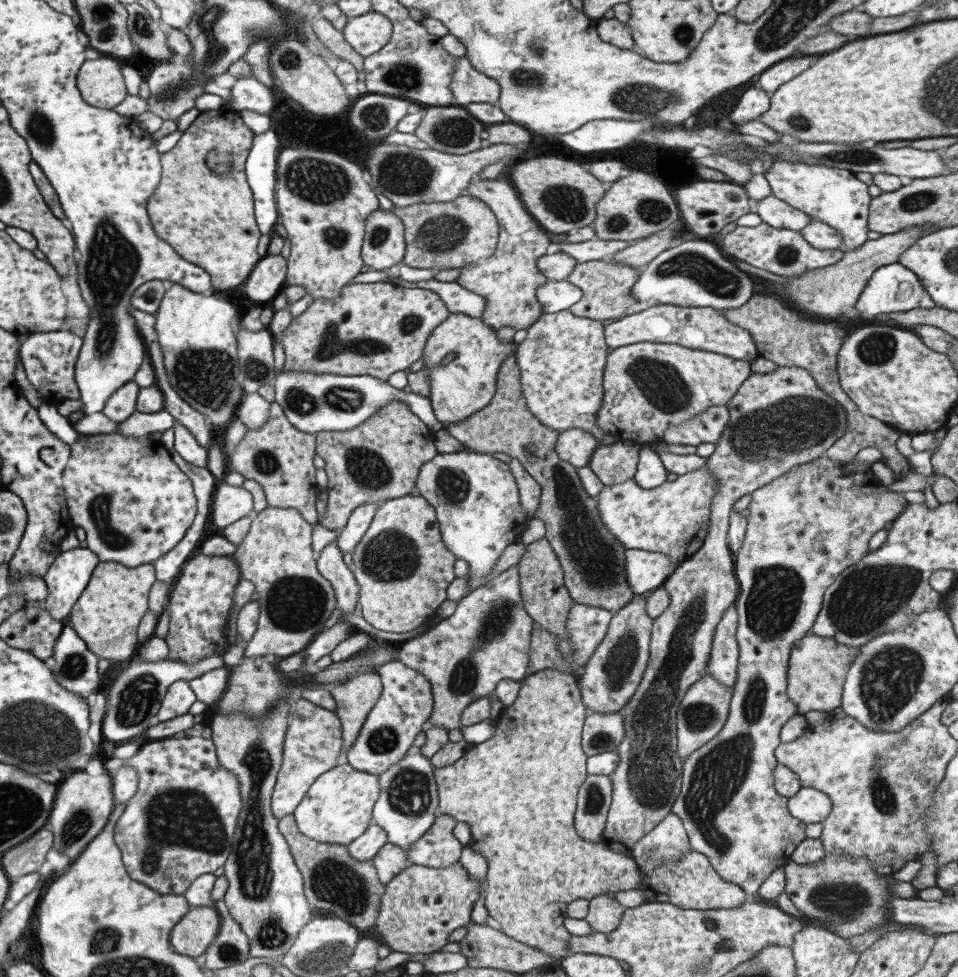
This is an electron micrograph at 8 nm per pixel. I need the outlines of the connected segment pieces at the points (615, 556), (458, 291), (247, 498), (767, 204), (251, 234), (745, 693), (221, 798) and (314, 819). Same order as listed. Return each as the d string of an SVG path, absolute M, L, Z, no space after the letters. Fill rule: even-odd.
M507 356L496 376L496 389L490 401L471 416L464 418L458 424L452 423L445 426L445 430L457 439L464 447L478 453L503 452L513 459L517 459L521 466L533 476L534 481L540 486L539 504L532 518L539 518L545 527L544 537L550 544L557 560L560 562L563 582L569 596L577 604L591 607L604 608L613 613L623 608L634 596L626 581L625 576L625 551L626 548L618 543L600 520L597 502L588 496L581 486L576 468L558 458L554 451L554 444L558 431L543 426L527 408L525 399L520 391L518 375L519 368L514 356Z
M435 279L419 282L419 288L429 288L441 298L443 304L451 312L461 312L471 317L480 317L485 305L485 299L469 293L467 288L463 289L461 285L453 282L437 282Z
M222 483L214 487L211 498L211 524L221 531L228 524L253 514L252 496L240 486Z
M772 194L759 201L750 201L750 203L752 210L758 214L761 222L775 229L798 232L813 220L809 215L789 206Z
M226 105L215 110L201 111L196 119L181 133L175 146L167 152L160 153L161 180L155 188L151 200L147 202L147 216L153 224L153 232L159 240L165 240L181 260L199 266L209 276L212 288L227 290L240 289L244 280L260 260L257 256L257 244L260 233L253 216L252 192L246 181L244 162L251 148L254 134L243 123L237 110ZM211 149L227 149L234 157L232 164L220 162L215 168L205 166L205 154Z
M821 454L750 492L743 544L733 555L738 586L733 602L737 613L738 661L727 719L715 737L682 761L680 791L670 808L681 819L690 849L706 856L725 882L740 886L748 897L754 897L759 885L773 870L787 863L795 847L805 839L806 824L789 814L787 799L777 794L773 786L778 733L791 716L799 716L785 694L787 661L793 642L812 627L824 590L840 572L868 553L869 538L893 522L905 506L900 493L877 484L869 467L853 458L833 462Z
M189 733L184 738L177 738L177 740L168 737L165 739L158 739L155 741L147 740L146 742L139 743L138 751L127 760L123 760L123 763L124 764L122 764L121 767L131 766L131 768L135 770L135 774L137 774L138 778L135 794L125 803L123 812L114 826L113 839L115 845L120 850L120 857L125 872L129 874L131 880L136 880L137 882L152 888L155 892L165 895L182 895L186 891L186 888L198 876L212 873L214 870L217 870L219 866L224 865L225 859L230 853L231 835L233 835L233 831L235 830L236 818L237 815L240 814L242 807L239 781L231 772L227 772L225 768L221 768L221 766L217 764L215 745L213 745L213 742L192 733Z
M348 763L341 764L311 783L291 815L300 834L319 843L347 846L369 826L379 789L377 775L358 772Z

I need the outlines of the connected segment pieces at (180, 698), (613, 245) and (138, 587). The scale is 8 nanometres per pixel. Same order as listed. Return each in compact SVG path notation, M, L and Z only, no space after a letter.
M179 679L172 682L158 706L157 720L159 722L172 720L174 717L186 714L195 700L194 692L190 689L188 681Z
M594 237L592 240L579 243L558 243L557 252L563 252L573 258L576 263L589 261L605 260L605 257L611 257L617 252L625 249L630 242L619 240L598 240Z
M113 561L100 562L89 579L89 592L81 596L81 604L73 608L66 622L73 625L77 636L98 658L127 660L135 655L139 645L135 632L148 609L148 592L155 579L152 563L127 568Z

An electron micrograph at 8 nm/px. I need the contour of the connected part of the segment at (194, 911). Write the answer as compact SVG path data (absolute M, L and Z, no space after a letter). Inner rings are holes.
M215 905L190 907L170 932L170 945L176 953L199 956L213 942L220 927Z

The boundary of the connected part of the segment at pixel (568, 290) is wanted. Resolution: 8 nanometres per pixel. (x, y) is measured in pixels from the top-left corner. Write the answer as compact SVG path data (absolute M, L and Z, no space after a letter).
M547 279L541 287L537 287L535 298L543 313L559 312L577 303L581 299L581 290L566 280Z

